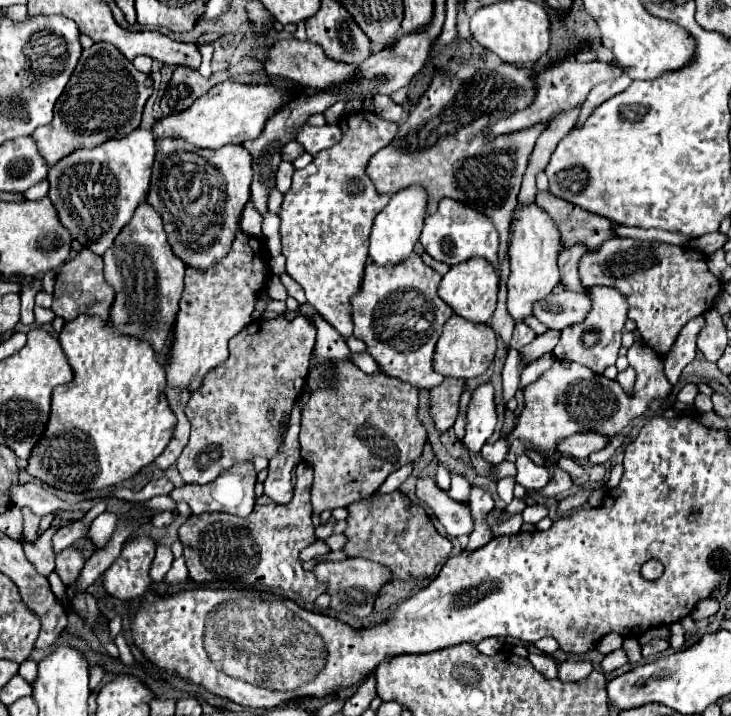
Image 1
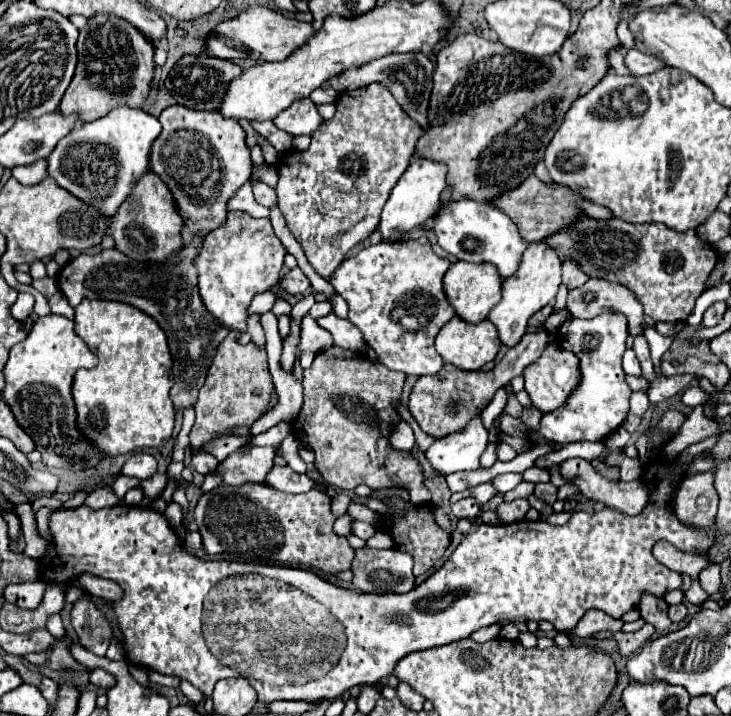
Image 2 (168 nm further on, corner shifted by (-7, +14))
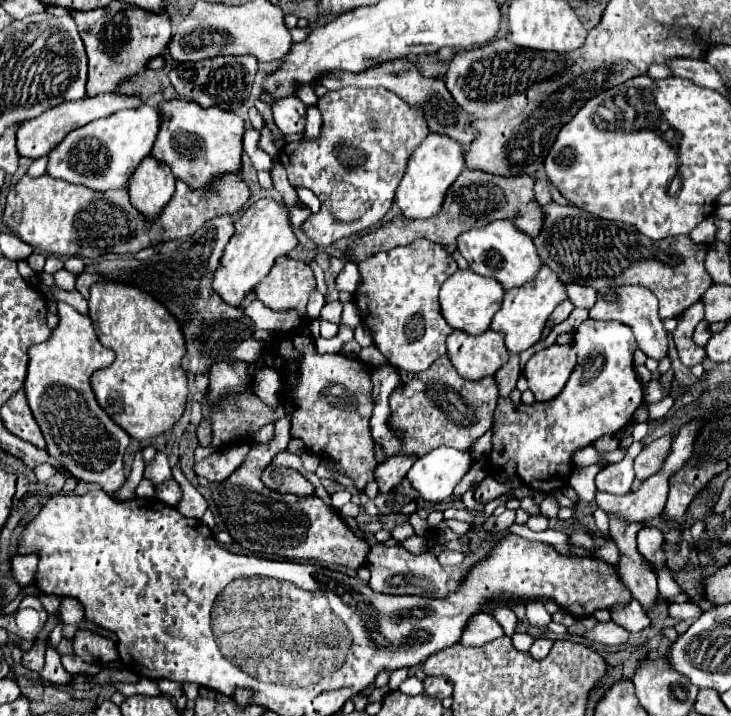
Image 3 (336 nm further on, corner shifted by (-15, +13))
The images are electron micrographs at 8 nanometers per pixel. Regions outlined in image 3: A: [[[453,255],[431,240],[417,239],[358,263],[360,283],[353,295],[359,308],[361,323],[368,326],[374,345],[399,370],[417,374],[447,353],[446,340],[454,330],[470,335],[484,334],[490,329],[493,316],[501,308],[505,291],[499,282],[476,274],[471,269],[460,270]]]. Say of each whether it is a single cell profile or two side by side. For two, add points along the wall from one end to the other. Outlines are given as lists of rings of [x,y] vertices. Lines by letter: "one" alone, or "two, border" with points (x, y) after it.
A: two, border (457, 268), (440, 286), (437, 294), (440, 313), (444, 321), (453, 330)

